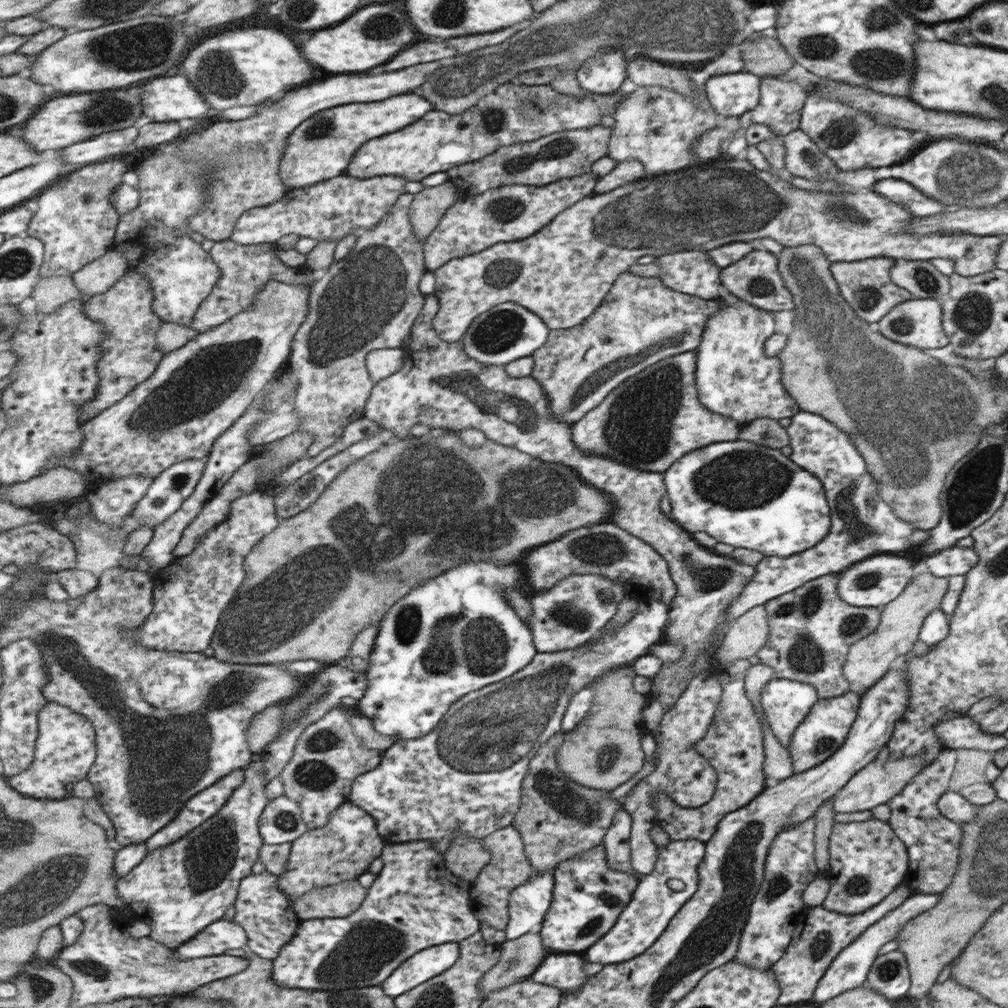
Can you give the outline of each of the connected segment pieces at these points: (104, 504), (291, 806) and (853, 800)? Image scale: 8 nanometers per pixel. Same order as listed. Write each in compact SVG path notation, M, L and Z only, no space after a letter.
M132 476L91 489L86 495L91 500L94 518L108 526L124 527L137 504L154 485L154 480L155 478Z
M285 794L272 800L263 814L262 833L265 844L296 842L310 826L303 817L303 807Z
M923 752L915 756L904 757L900 760L888 760L880 764L874 759L869 762L860 772L857 772L850 780L835 794L833 809L840 814L860 812L861 810L872 810L880 804L887 804L895 794L898 794L915 774L918 774L924 767L932 762L927 762Z

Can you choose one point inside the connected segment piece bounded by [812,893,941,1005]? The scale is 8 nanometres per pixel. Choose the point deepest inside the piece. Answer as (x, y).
(850, 969)

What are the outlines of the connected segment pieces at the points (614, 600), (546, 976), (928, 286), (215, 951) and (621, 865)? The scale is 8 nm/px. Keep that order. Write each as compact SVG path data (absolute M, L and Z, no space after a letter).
M571 574L560 581L554 590L530 598L534 608L527 626L533 632L535 646L540 653L560 652L583 646L597 637L614 619L618 604L627 597L620 584L598 574Z
M548 954L548 958L538 966L529 977L537 983L544 983L558 988L561 992L578 992L582 990L590 976L584 974L584 962L580 956L564 956L564 954Z
M897 259L890 275L916 299L942 300L951 287L949 276L940 273L929 260Z
M235 918L222 919L208 926L198 937L178 949L178 959L223 956L230 950L248 948L248 943L250 938L244 926L240 926Z
M620 808L615 814L614 824L608 829L604 837L603 845L607 850L609 867L617 871L624 871L634 875L638 882L644 878L644 874L636 872L631 865L631 826L632 815L624 808Z

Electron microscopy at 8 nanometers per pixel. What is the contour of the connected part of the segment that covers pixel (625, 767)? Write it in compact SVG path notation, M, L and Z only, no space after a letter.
M632 664L616 665L606 669L599 677L595 678L594 682L588 684L593 685L594 691L594 700L591 709L586 714L586 720L584 720L580 726L576 726L573 731L566 733L566 740L564 740L561 746L561 753L558 755L560 770L562 770L568 778L572 779L574 782L580 783L583 787L586 786L594 790L612 791L621 784L624 784L627 780L630 780L639 770L642 770L644 752L642 752L642 748L640 748L640 726L642 726L642 710L644 710L644 706L642 706L642 696L640 696L639 691L635 690L635 677L636 674L634 668L632 668Z

